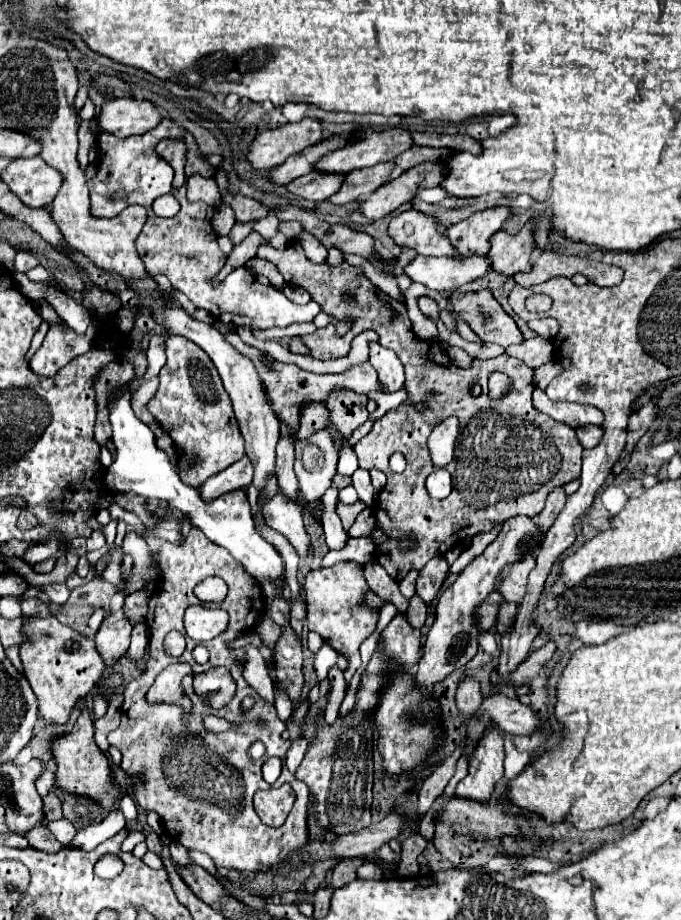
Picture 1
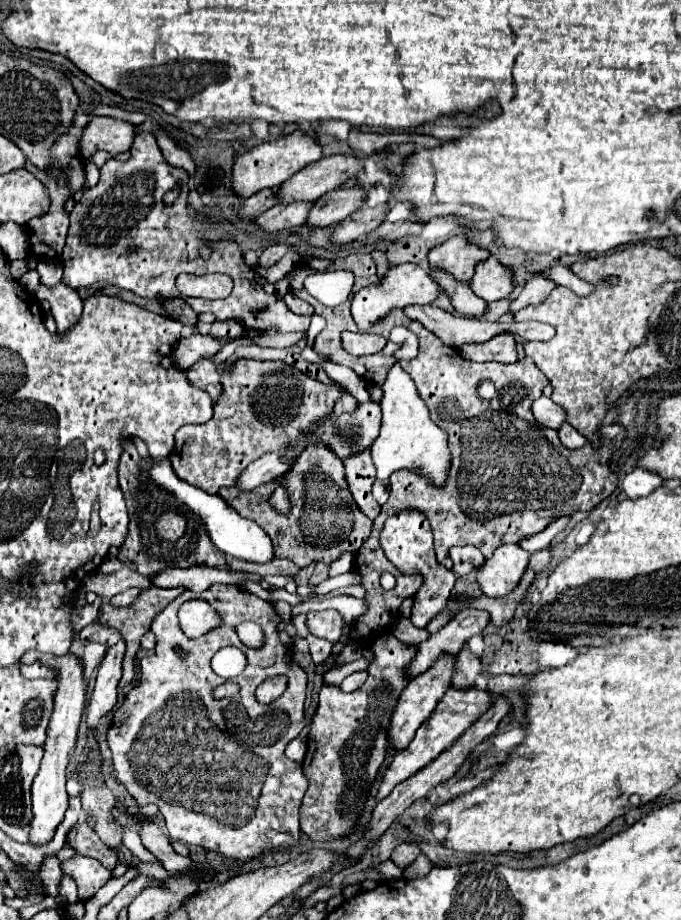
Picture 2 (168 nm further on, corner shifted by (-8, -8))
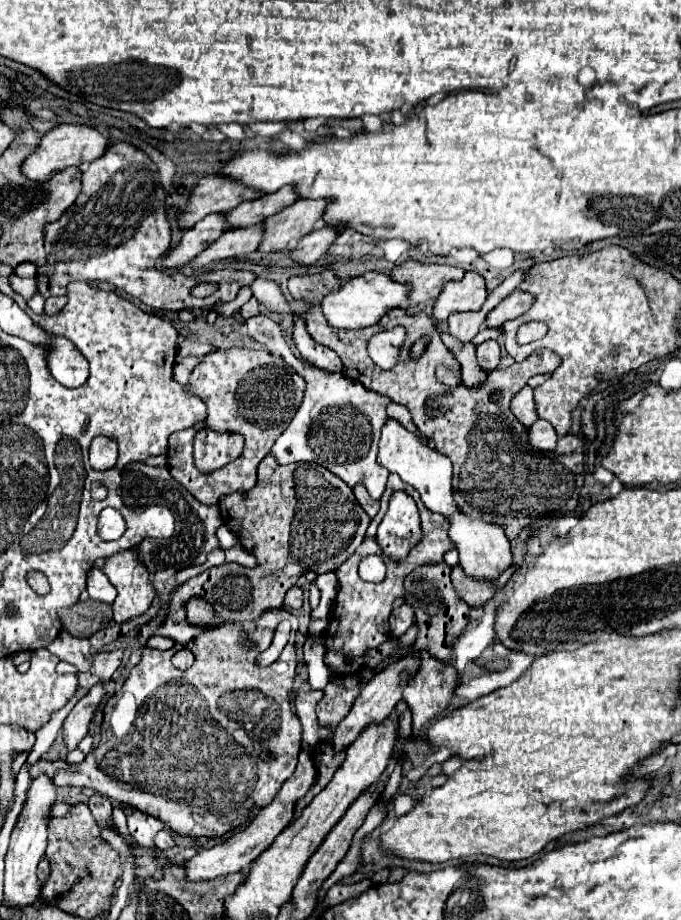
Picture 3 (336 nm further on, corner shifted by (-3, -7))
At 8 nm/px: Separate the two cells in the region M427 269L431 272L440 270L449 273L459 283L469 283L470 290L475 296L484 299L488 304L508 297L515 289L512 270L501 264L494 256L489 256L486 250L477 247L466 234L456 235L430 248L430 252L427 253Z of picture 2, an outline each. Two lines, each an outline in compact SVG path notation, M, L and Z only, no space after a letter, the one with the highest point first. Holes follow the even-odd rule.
M466 234L456 235L430 248L427 253L427 269L440 270L459 281L469 283L476 265L489 257L486 250L477 247Z
M489 256L476 265L469 286L475 296L484 299L488 304L508 297L515 289L512 270L494 256Z

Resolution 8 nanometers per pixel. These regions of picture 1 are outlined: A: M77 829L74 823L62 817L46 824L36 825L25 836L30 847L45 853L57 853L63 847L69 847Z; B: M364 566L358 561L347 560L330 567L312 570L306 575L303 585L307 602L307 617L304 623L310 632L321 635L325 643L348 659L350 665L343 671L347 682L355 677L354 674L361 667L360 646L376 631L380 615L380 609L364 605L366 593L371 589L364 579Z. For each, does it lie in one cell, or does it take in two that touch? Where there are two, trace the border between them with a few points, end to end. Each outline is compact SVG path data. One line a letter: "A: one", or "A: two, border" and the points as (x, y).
A: two, border (45, 824), (53, 836), (64, 846)
B: one

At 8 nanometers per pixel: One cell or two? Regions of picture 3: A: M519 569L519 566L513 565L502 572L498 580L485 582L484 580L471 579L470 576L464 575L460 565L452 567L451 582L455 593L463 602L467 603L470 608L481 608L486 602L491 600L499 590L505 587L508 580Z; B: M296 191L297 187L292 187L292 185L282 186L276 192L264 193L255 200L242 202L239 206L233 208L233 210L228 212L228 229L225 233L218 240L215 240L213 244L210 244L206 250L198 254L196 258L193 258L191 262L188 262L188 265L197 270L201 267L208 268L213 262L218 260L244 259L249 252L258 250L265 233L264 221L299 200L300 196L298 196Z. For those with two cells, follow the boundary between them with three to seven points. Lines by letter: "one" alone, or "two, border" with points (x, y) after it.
A: one
B: two, border (263, 222), (260, 221), (245, 227), (236, 226), (228, 229)

